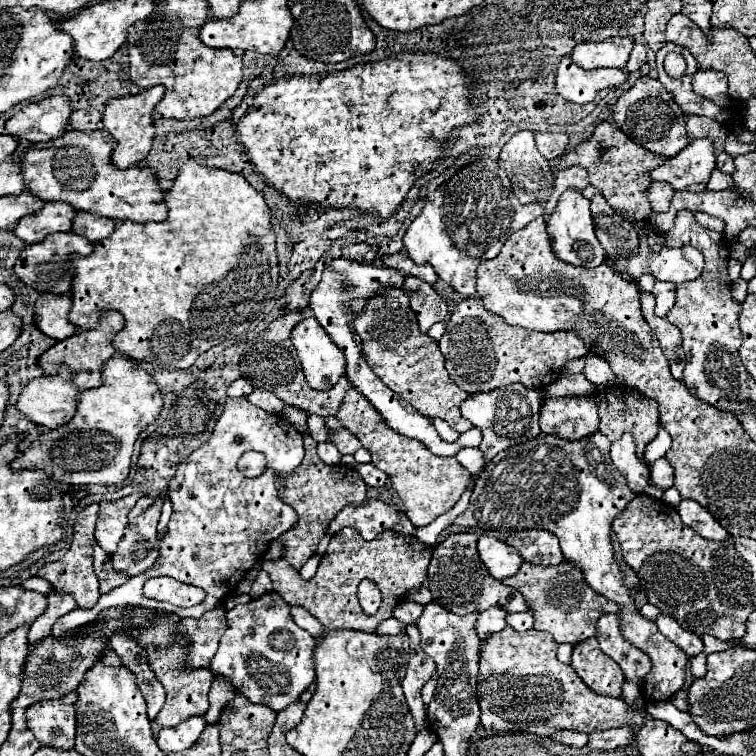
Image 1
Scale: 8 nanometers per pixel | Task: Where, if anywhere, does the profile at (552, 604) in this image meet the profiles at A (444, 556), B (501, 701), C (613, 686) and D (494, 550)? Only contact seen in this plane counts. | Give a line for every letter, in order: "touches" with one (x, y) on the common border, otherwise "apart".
A: touches (516, 590)
B: touches (546, 632)
C: touches (583, 640)
D: touches (515, 573)

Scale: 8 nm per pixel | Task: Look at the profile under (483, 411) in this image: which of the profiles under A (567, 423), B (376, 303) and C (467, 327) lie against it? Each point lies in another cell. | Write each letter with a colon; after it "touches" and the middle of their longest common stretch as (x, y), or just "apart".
A: touches (538, 415)
B: touches (462, 414)
C: touches (506, 386)

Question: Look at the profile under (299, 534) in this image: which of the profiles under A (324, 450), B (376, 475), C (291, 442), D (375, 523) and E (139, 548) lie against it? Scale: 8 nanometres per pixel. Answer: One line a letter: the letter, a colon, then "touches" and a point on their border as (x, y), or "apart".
A: touches (323, 460)
B: touches (361, 476)
C: touches (303, 445)
D: touches (341, 509)
E: apart

